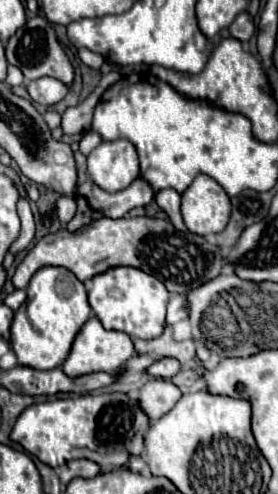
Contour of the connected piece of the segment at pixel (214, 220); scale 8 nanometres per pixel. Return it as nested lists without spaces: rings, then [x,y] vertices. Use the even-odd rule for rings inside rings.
[[[200,175],[182,193],[180,211],[188,231],[204,237],[220,233],[226,227],[230,219],[230,199],[212,177]]]

